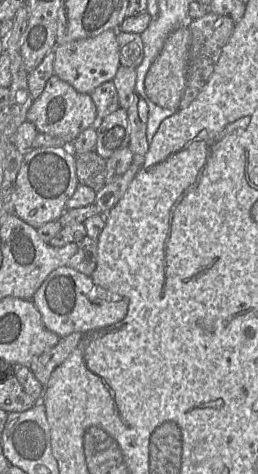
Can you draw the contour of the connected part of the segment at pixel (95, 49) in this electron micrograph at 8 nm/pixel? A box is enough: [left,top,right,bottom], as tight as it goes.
[54,30,120,94]

